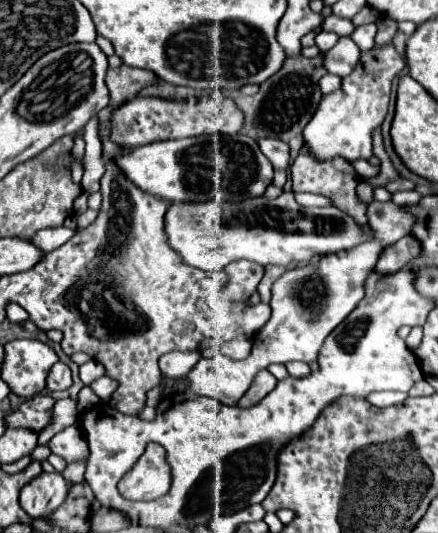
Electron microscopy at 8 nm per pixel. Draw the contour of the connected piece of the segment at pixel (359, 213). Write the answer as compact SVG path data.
M303 146L295 164L291 166L291 180L293 180L293 192L313 192L313 194L321 194L325 198L331 200L333 206L337 206L343 212L349 212L351 218L355 218L359 224L367 222L367 204L359 200L355 188L359 184L359 174L355 172L353 164L343 160L343 158L333 158L327 162L315 162L315 158L311 158L307 154L307 148Z

